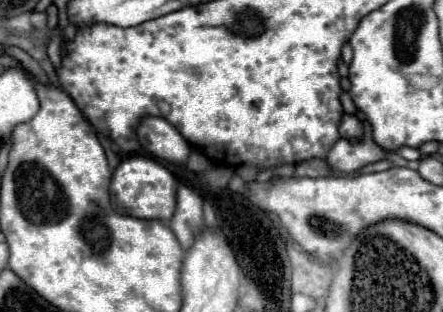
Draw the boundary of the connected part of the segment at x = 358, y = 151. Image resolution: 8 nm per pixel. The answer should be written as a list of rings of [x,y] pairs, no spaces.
[[[363,122],[364,138],[360,142],[350,142],[340,138],[332,150],[328,152],[328,164],[334,170],[340,172],[356,172],[360,168],[364,168],[366,164],[378,162],[386,156],[386,150],[380,148],[371,138],[371,126],[368,122]]]

